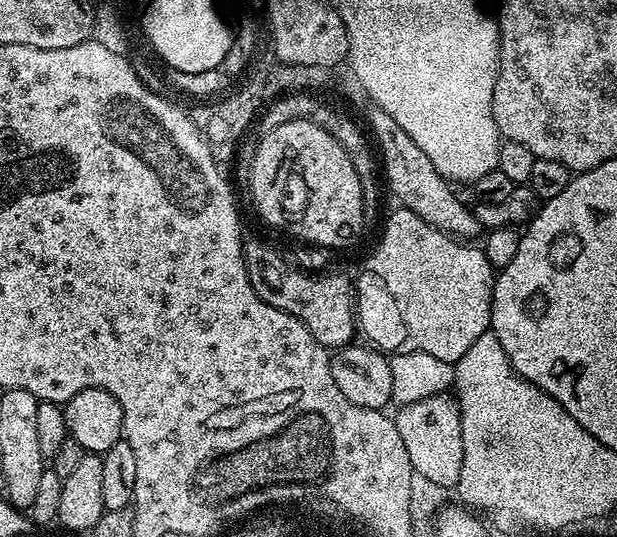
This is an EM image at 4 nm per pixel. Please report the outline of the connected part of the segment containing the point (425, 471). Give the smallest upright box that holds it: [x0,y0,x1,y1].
[395,394,463,487]

